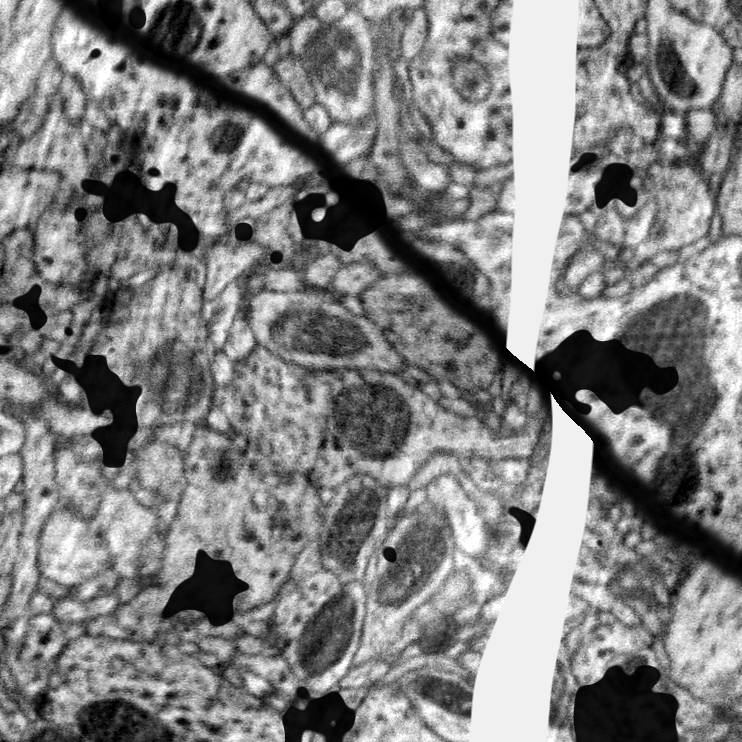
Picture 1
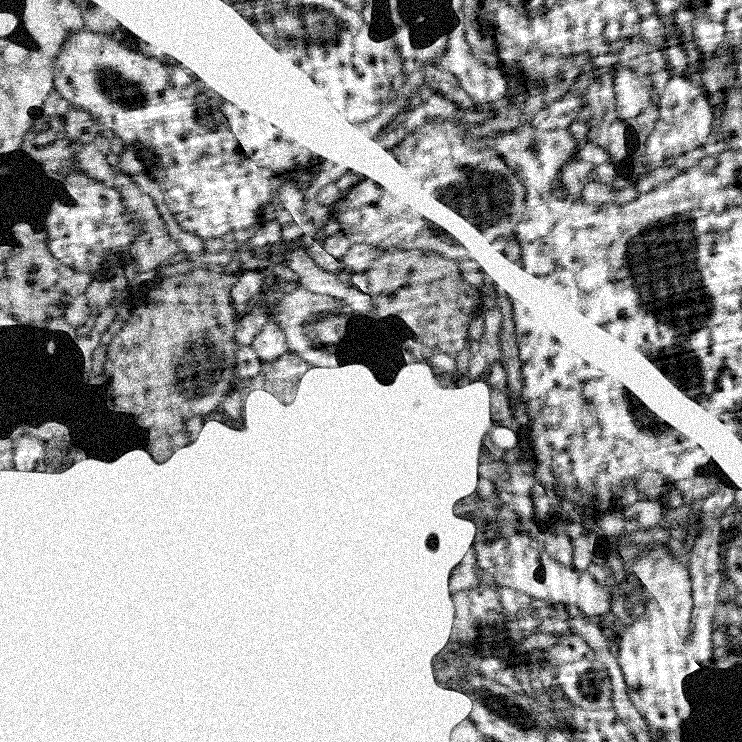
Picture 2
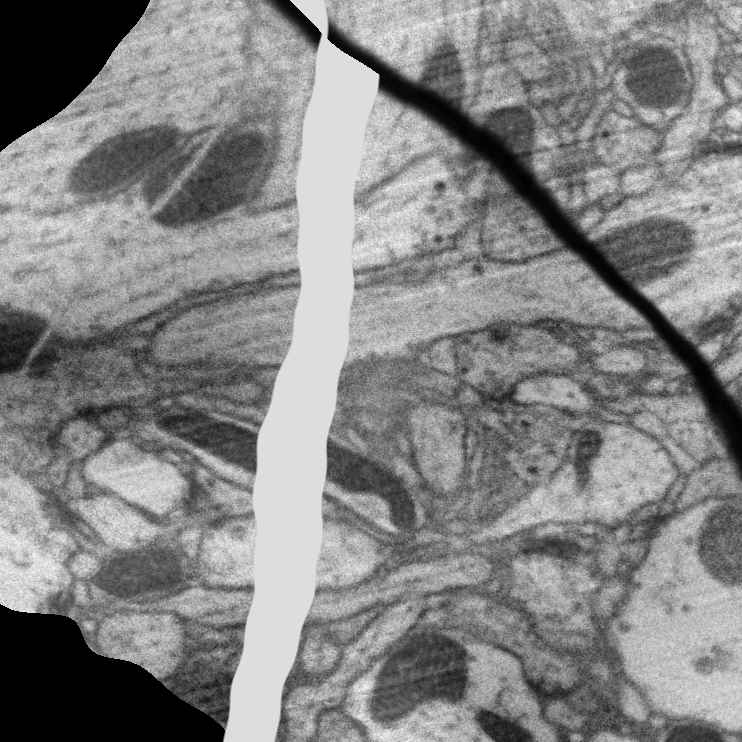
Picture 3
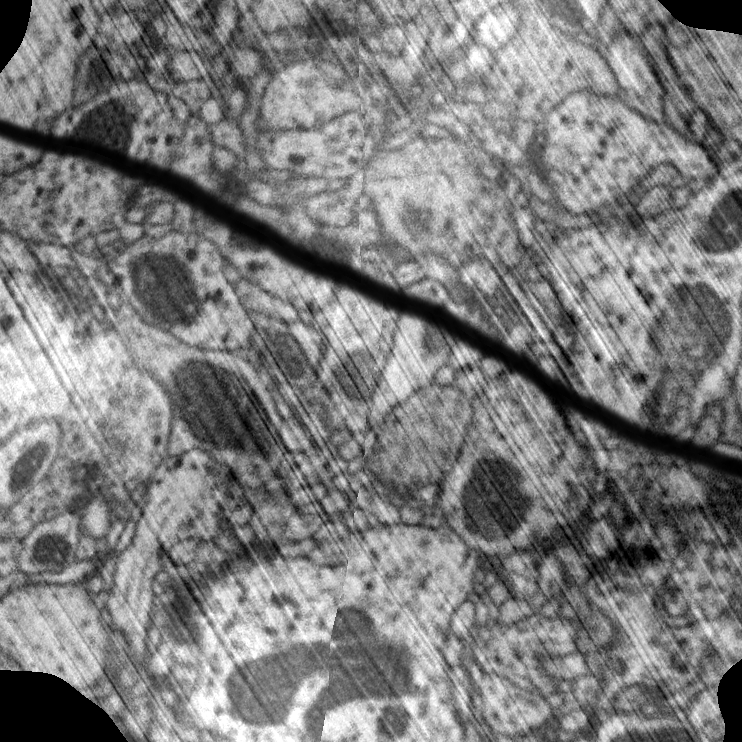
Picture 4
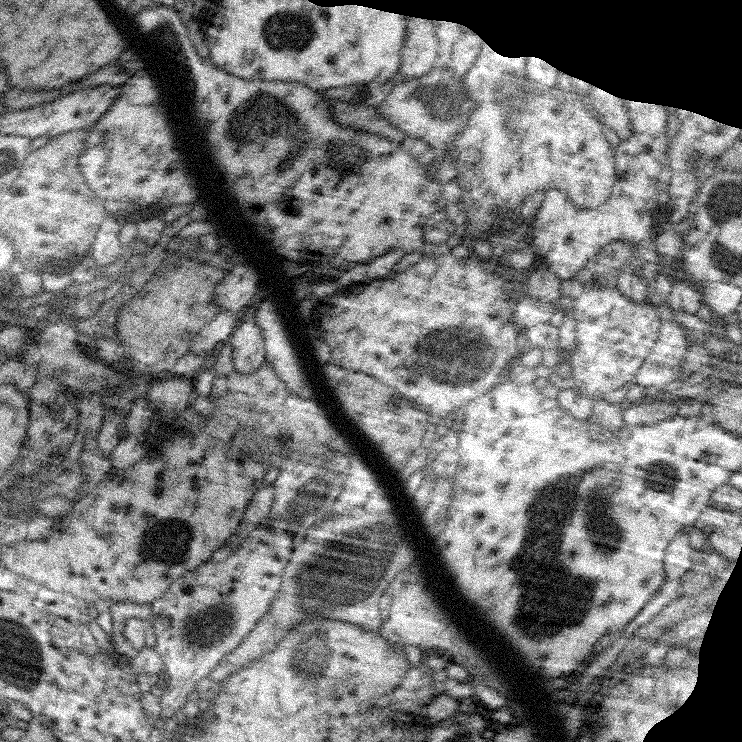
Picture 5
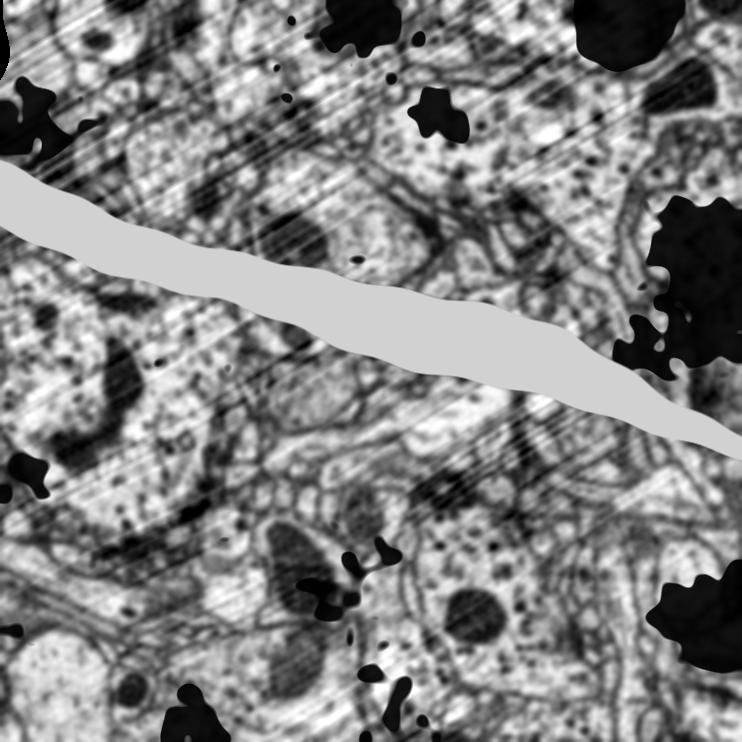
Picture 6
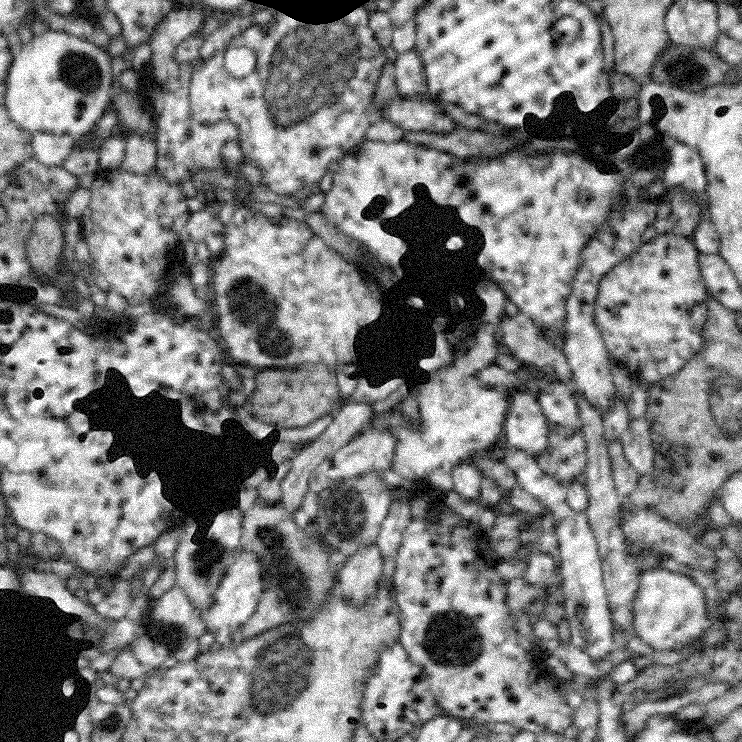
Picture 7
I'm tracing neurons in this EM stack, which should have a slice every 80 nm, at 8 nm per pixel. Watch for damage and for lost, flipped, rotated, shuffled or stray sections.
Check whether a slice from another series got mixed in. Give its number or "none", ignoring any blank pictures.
3

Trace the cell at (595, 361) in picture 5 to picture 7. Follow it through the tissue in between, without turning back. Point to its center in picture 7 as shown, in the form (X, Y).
(127, 226)

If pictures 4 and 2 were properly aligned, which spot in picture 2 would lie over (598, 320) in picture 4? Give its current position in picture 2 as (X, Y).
(251, 191)

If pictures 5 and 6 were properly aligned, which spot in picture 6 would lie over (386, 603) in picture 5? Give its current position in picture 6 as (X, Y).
(259, 598)

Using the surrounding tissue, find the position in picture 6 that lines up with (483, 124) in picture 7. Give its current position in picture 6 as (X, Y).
(523, 66)

